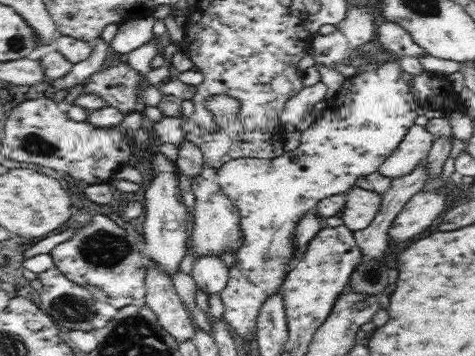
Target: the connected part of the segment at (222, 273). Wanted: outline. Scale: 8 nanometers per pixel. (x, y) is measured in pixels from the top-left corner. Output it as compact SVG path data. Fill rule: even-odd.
M207 253L196 258L191 276L208 296L208 292L218 293L227 286L229 272L221 255Z

